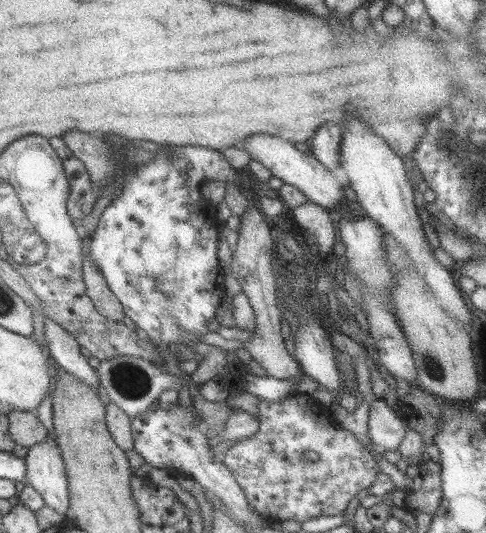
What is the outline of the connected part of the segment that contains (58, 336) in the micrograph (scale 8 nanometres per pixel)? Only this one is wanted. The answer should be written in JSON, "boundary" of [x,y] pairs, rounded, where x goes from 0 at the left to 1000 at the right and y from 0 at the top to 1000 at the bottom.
{"boundary":[[[99,597],[91,600],[91,636],[99,644],[95,659],[107,677],[200,734],[204,705],[183,683],[179,662],[152,634],[121,606]]]}

